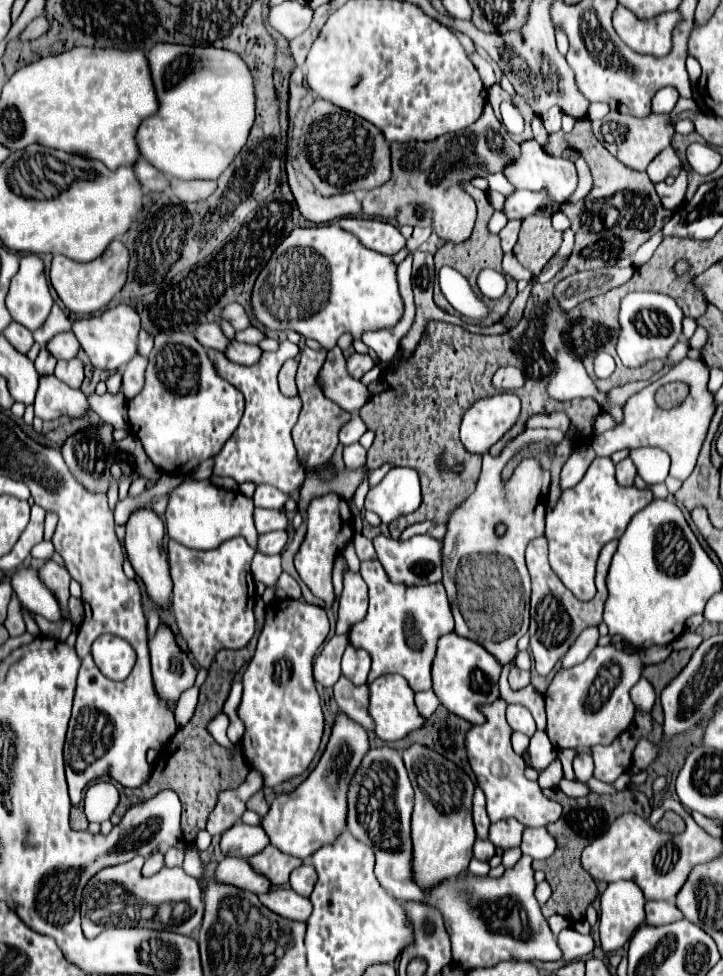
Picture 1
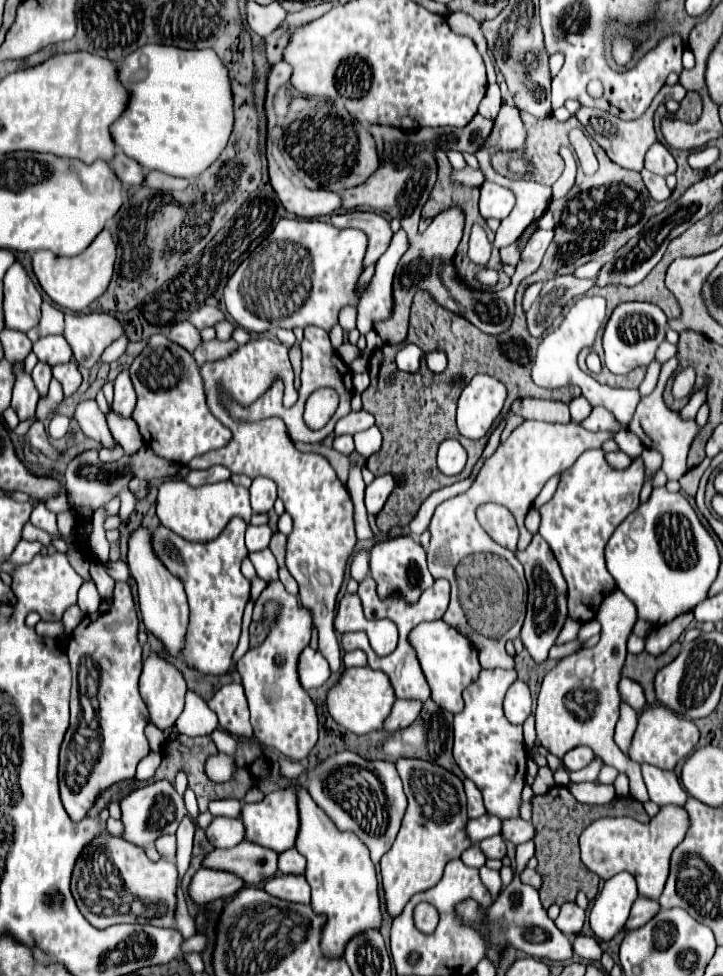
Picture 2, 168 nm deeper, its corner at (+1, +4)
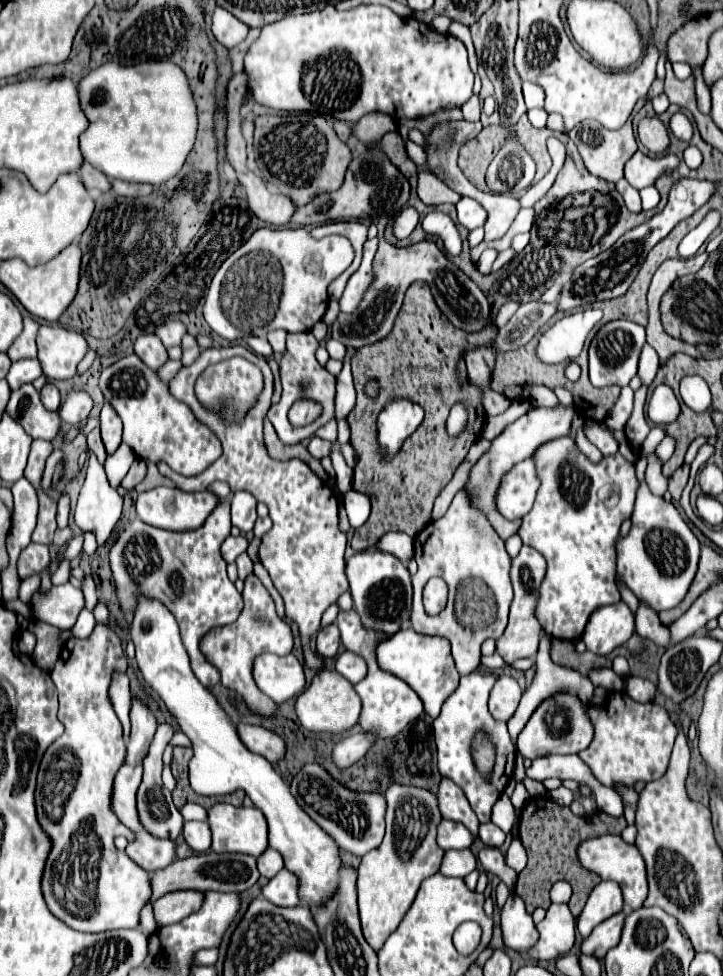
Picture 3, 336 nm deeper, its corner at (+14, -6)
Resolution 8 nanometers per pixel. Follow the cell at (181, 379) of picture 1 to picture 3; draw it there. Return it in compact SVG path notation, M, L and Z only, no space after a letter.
M135 354L103 368L99 388L105 402L113 406L123 422L123 442L129 444L139 458L167 462L175 472L195 476L221 456L219 438L191 414L189 406L175 400L167 384L157 378L157 372L147 368Z

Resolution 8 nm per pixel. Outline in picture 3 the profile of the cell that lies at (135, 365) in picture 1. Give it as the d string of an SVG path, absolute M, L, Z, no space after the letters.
M105 404L101 410L101 438L107 456L113 454L121 444L121 420L109 404Z

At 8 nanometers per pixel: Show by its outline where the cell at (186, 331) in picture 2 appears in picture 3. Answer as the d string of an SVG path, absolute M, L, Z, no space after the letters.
M143 334L135 340L133 344L135 354L153 370L157 370L159 366L163 366L167 362L167 350L161 344L161 340L157 340L157 336L153 334Z

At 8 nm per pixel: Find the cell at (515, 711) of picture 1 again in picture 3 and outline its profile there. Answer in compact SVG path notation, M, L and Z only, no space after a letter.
M501 676L489 696L489 710L497 720L509 720L521 700L521 688L511 676Z

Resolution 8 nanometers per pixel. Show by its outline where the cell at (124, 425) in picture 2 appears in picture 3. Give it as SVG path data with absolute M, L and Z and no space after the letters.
M121 444L121 448L107 458L107 462L105 462L105 472L107 472L109 482L111 482L115 488L121 484L121 480L123 480L125 474L129 472L129 468L131 468L131 464L133 464L135 458L137 458L137 456L133 454L133 450L131 450L127 444Z

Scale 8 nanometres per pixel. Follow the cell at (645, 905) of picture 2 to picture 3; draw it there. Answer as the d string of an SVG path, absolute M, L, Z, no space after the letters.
M619 912L611 918L607 918L605 922L601 922L599 926L595 926L595 930L589 934L589 938L583 938L581 954L591 954L601 960L609 948L617 946L619 938L621 938L621 930L623 930L623 920L625 920L625 912Z

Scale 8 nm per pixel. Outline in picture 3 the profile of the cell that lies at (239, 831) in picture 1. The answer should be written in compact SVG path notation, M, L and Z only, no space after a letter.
M185 822L181 836L195 852L207 852L211 848L211 832L207 822Z

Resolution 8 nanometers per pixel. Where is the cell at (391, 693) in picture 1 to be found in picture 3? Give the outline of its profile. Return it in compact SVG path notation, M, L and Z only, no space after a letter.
M325 668L317 670L311 684L295 700L295 714L301 726L311 732L341 734L357 724L359 712L361 712L361 698L357 696L353 684L335 670L325 670Z

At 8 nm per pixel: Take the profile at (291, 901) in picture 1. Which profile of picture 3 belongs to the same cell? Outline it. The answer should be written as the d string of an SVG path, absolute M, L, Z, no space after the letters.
M279 870L269 884L263 888L263 896L273 902L275 906L297 906L299 894L297 894L297 878L295 874L289 874L289 870Z

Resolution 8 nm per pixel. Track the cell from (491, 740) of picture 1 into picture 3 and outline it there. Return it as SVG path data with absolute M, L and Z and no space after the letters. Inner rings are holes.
M473 672L473 674L461 676L457 690L445 700L439 718L435 718L435 722L433 722L433 734L435 734L437 758L439 758L439 772L441 772L441 776L451 778L457 786L463 788L463 792L467 796L473 812L477 814L479 822L491 820L491 808L499 800L505 786L509 784L511 774L513 774L513 762L515 762L515 744L513 744L513 740L507 732L507 724L497 722L489 714L489 708L487 708L487 698L489 698L493 684L495 684L493 674ZM479 728L483 728L491 734L495 748L497 748L497 762L495 762L491 782L487 782L479 776L479 772L475 770L475 764L469 764L469 734L479 730Z

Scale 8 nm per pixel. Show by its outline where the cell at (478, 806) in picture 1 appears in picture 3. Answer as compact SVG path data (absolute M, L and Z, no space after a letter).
M441 778L439 790L437 790L437 802L439 802L439 810L441 810L443 818L465 824L469 828L469 832L473 834L473 838L477 838L479 820L473 814L463 790L457 784L453 784L451 778Z

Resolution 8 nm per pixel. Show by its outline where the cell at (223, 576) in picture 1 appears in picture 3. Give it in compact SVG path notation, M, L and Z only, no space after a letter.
M221 498L213 514L197 530L169 532L153 528L141 520L133 520L115 540L109 550L111 570L115 580L115 594L119 608L125 616L137 608L137 598L159 598L175 616L183 646L191 658L191 670L205 688L213 688L219 682L219 672L211 666L199 650L203 634L215 626L233 622L243 606L241 594L227 578L227 562L221 558L221 542L229 536L229 498Z

